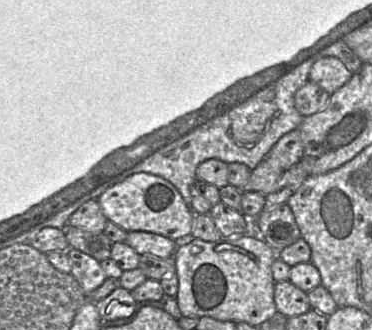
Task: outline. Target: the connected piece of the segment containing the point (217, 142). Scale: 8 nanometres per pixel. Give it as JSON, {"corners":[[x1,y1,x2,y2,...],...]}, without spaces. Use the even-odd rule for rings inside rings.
{"corners":[[317,56,295,68,244,104,164,148,136,167,137,172,152,174,169,181,181,194,188,209,194,215,198,215,193,211,190,195,191,187,197,180,198,165,214,158,227,165,242,163,250,170,255,169,282,136,300,127,304,117,295,108,295,93,309,81,309,71,316,61]]}

